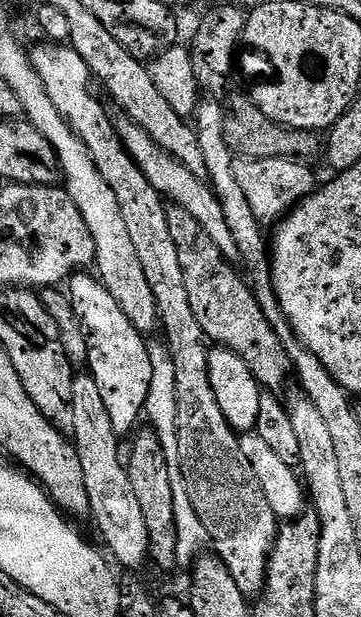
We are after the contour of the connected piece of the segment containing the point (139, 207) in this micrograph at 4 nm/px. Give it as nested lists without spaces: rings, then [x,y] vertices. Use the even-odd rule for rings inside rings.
[[[44,42],[37,49],[32,49],[31,59],[37,68],[39,78],[43,78],[43,86],[47,94],[51,94],[51,102],[59,114],[83,138],[95,166],[99,166],[99,174],[111,186],[115,199],[119,202],[119,210],[123,210],[123,218],[127,222],[127,230],[131,233],[131,243],[135,246],[135,254],[139,254],[139,263],[143,266],[143,274],[147,274],[147,286],[151,286],[151,294],[155,294],[155,306],[160,327],[165,327],[163,343],[169,349],[171,362],[175,362],[175,434],[179,438],[179,466],[183,470],[183,482],[187,486],[187,494],[191,498],[191,506],[195,506],[195,514],[199,514],[199,522],[203,522],[206,537],[215,547],[216,555],[231,570],[231,578],[235,578],[235,586],[247,598],[256,597],[265,590],[265,575],[269,569],[269,555],[273,552],[273,544],[277,540],[279,521],[277,515],[267,503],[267,494],[263,494],[263,486],[259,486],[259,478],[255,470],[251,470],[251,462],[243,454],[238,433],[223,418],[223,410],[219,410],[219,402],[215,402],[215,390],[211,390],[211,374],[207,370],[210,341],[205,339],[203,326],[195,319],[195,310],[191,310],[191,298],[187,294],[187,285],[183,279],[183,266],[179,266],[179,250],[175,250],[175,242],[171,242],[171,230],[167,226],[166,201],[161,193],[147,182],[147,174],[139,170],[139,166],[131,158],[125,143],[119,135],[118,125],[109,121],[105,108],[99,97],[93,93],[95,79],[89,71],[87,62],[79,56],[71,46],[62,46],[57,42]]]

